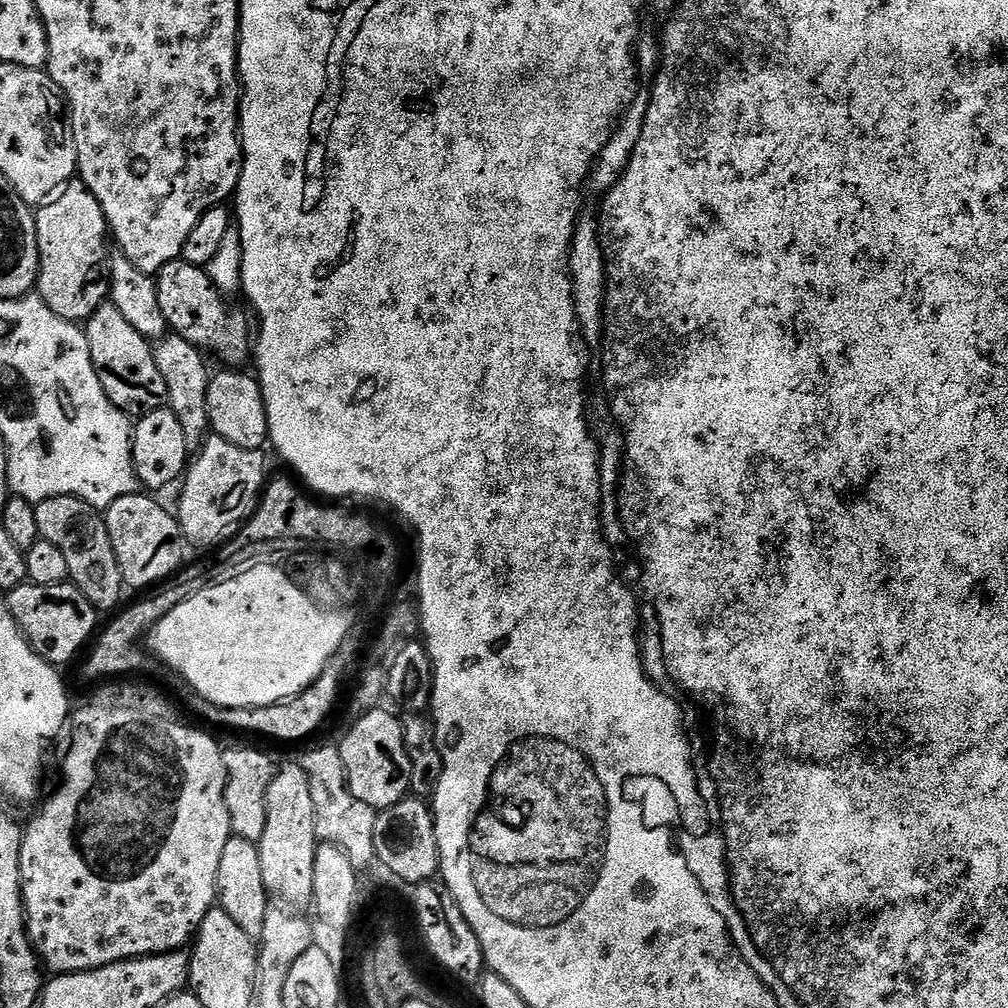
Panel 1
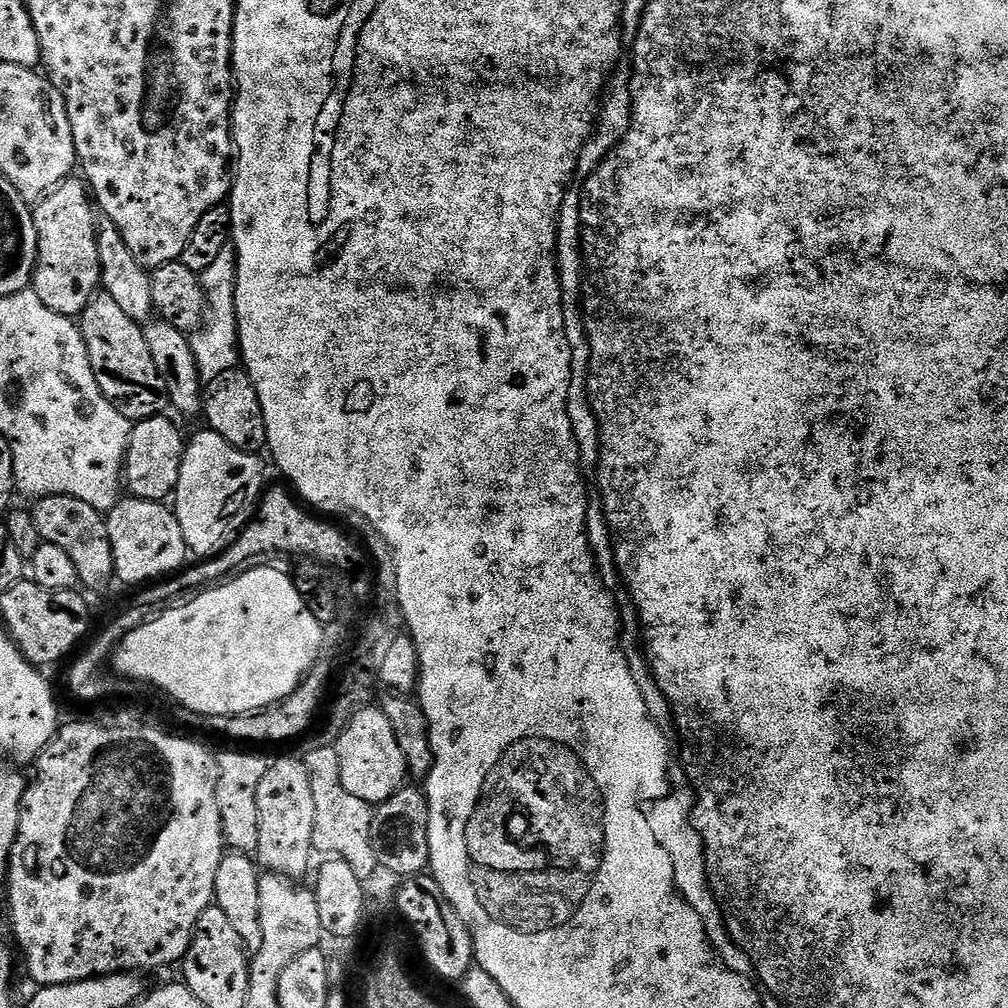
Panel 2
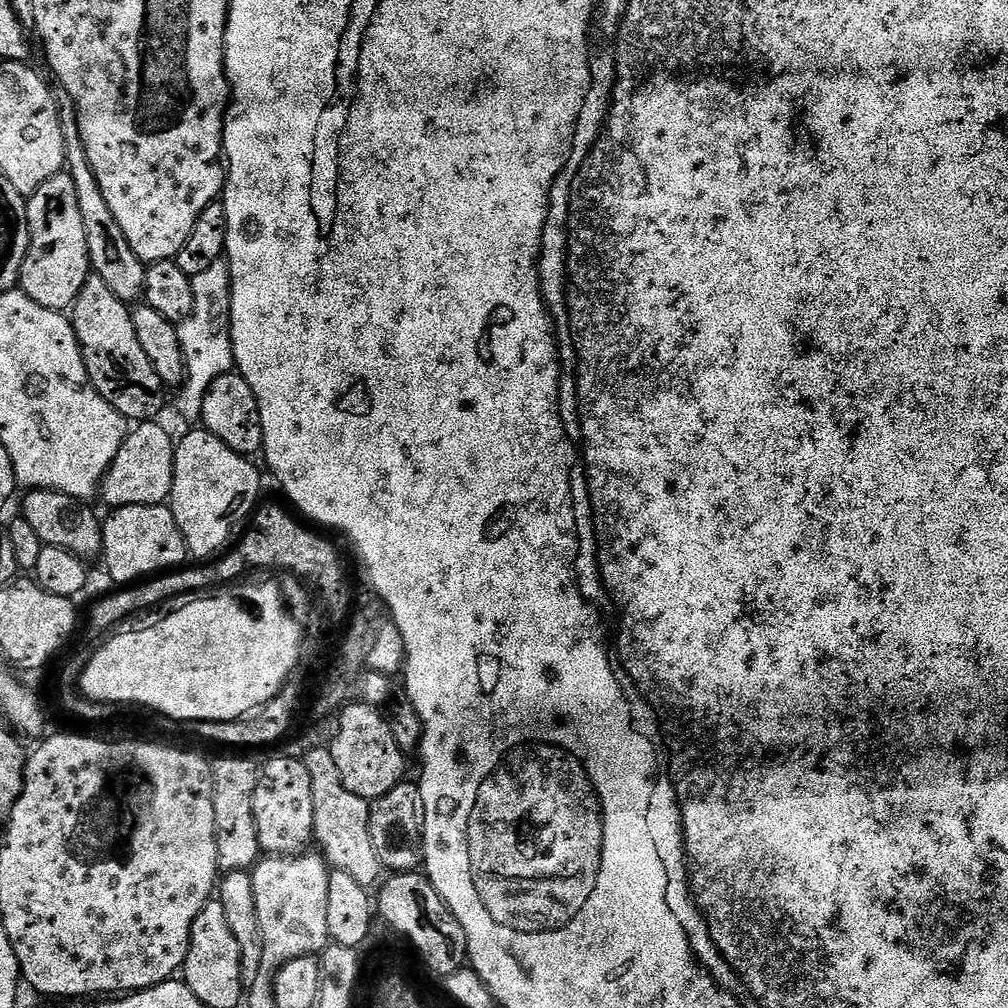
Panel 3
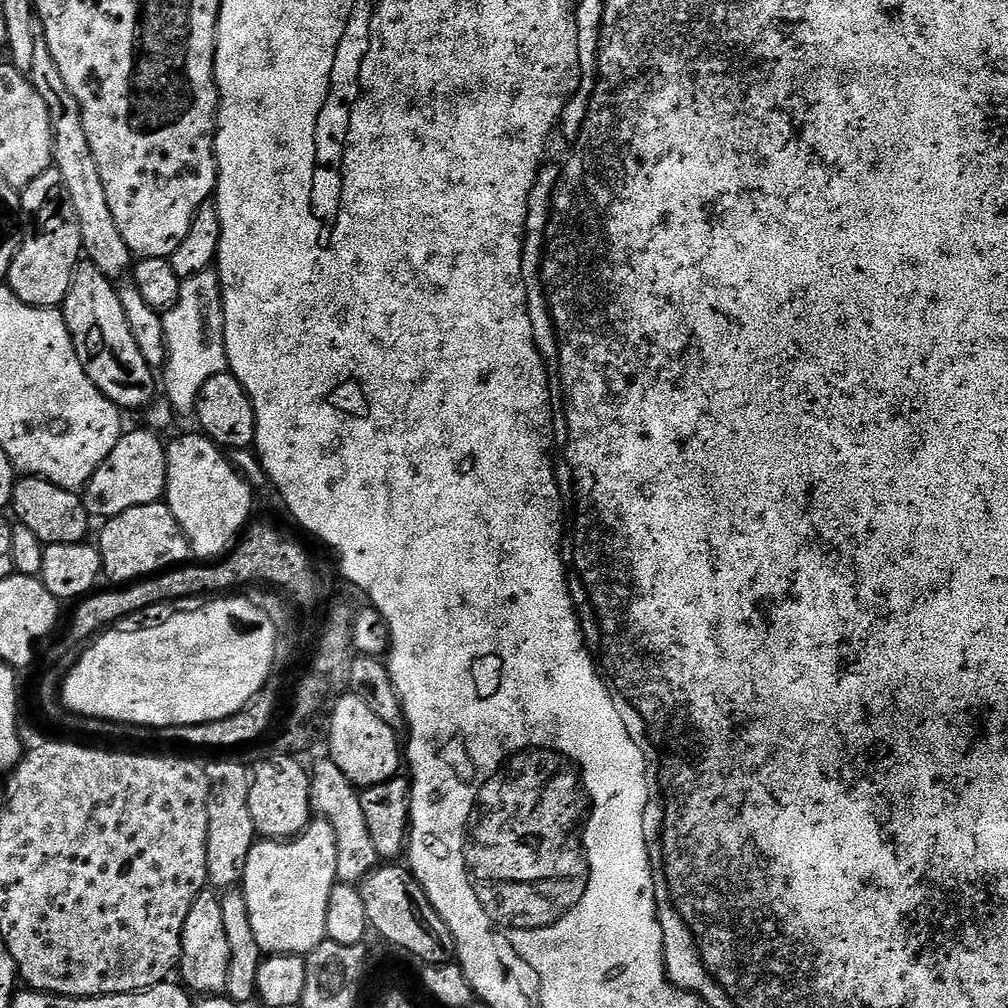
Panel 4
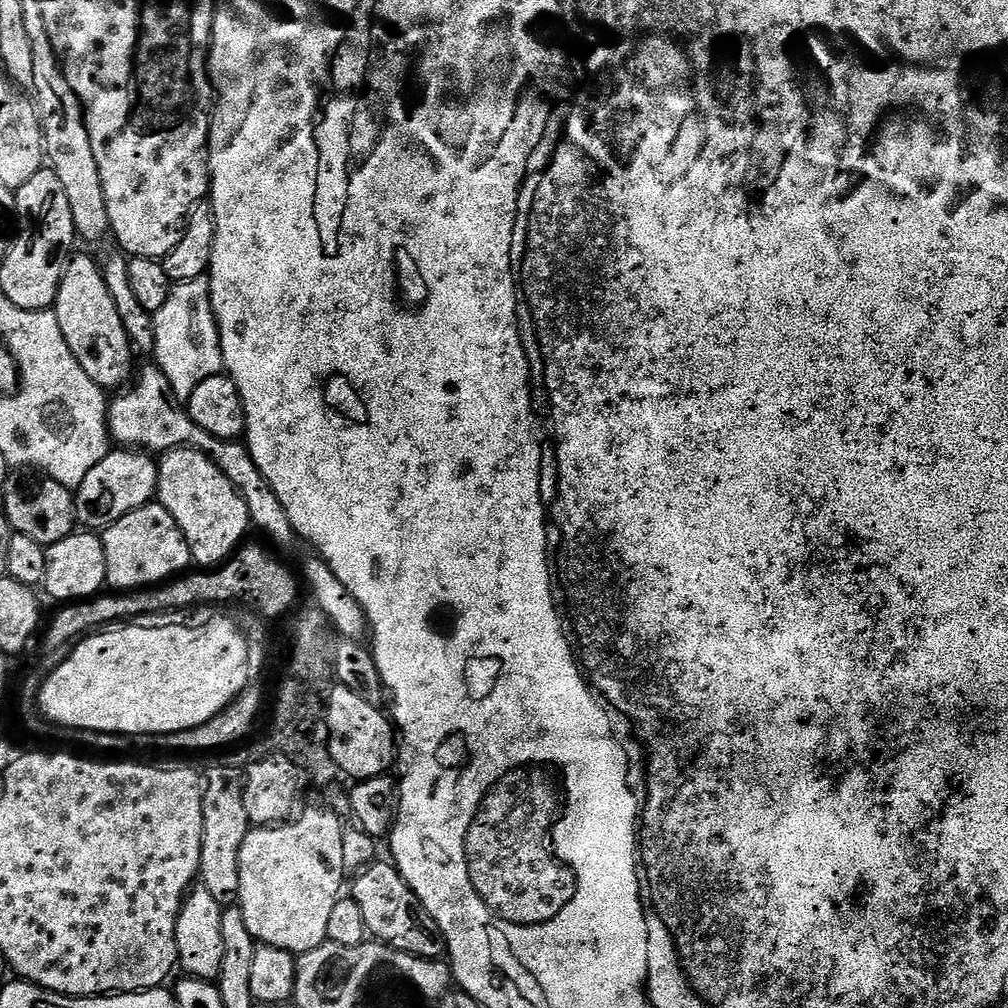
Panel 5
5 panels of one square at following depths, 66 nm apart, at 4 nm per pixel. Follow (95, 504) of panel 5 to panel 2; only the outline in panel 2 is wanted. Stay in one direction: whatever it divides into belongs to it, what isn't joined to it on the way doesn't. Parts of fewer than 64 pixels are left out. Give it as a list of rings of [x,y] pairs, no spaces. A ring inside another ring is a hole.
[[[167,415],[146,418],[133,423],[128,453],[124,455],[123,483],[137,500],[167,501],[178,486],[178,474],[182,474],[182,458],[186,436]]]

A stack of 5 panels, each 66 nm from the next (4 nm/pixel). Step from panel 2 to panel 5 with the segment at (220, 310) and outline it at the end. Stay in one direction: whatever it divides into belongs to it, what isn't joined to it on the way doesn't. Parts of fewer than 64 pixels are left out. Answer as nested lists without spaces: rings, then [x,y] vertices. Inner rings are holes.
[[[207,275],[194,278],[190,282],[172,284],[168,289],[166,302],[152,313],[152,325],[154,326],[154,342],[156,343],[155,367],[159,368],[162,374],[166,374],[166,382],[170,382],[174,394],[180,401],[187,402],[192,391],[201,382],[206,382],[206,378],[214,378],[225,371],[224,355],[220,345],[220,328],[216,325],[216,315],[212,309],[212,295]]]

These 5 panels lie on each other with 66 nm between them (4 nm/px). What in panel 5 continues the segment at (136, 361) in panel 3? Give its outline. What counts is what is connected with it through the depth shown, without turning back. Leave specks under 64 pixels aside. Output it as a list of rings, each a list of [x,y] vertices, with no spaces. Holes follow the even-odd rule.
[[[73,255],[62,274],[54,311],[58,326],[62,326],[66,346],[70,346],[74,358],[78,358],[78,366],[82,366],[82,370],[94,378],[99,388],[120,390],[127,385],[124,383],[128,379],[128,383],[133,379],[134,349],[126,334],[126,326],[122,326],[118,306],[114,306],[114,298],[110,298],[110,289],[106,287],[106,278],[97,261],[95,264],[88,256]]]

